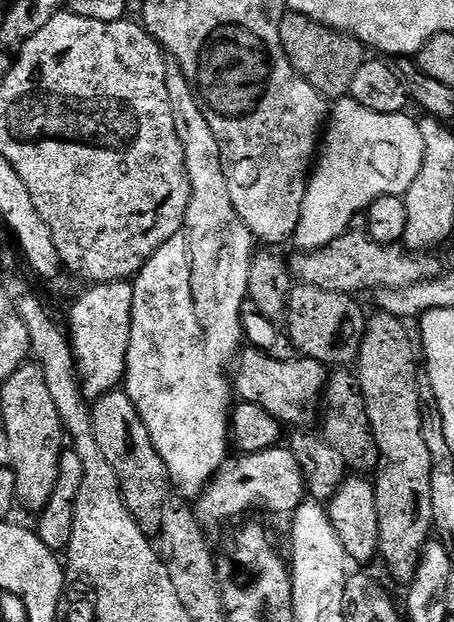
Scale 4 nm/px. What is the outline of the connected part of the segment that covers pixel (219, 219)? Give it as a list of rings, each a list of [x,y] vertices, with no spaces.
[[[169,62],[166,66],[166,90],[174,114],[174,130],[178,130],[178,138],[182,142],[192,193],[186,218],[178,234],[163,244],[131,281],[134,306],[122,388],[128,393],[130,402],[134,402],[150,434],[150,442],[154,442],[154,450],[158,450],[166,466],[169,481],[185,497],[196,498],[230,456],[230,417],[234,407],[234,389],[228,371],[241,347],[240,339],[244,336],[240,311],[244,304],[246,308],[248,300],[254,241],[242,218],[238,218],[234,202],[230,202],[230,190],[226,186],[214,130],[210,130],[210,122],[206,122],[204,109],[196,93],[175,62]]]

